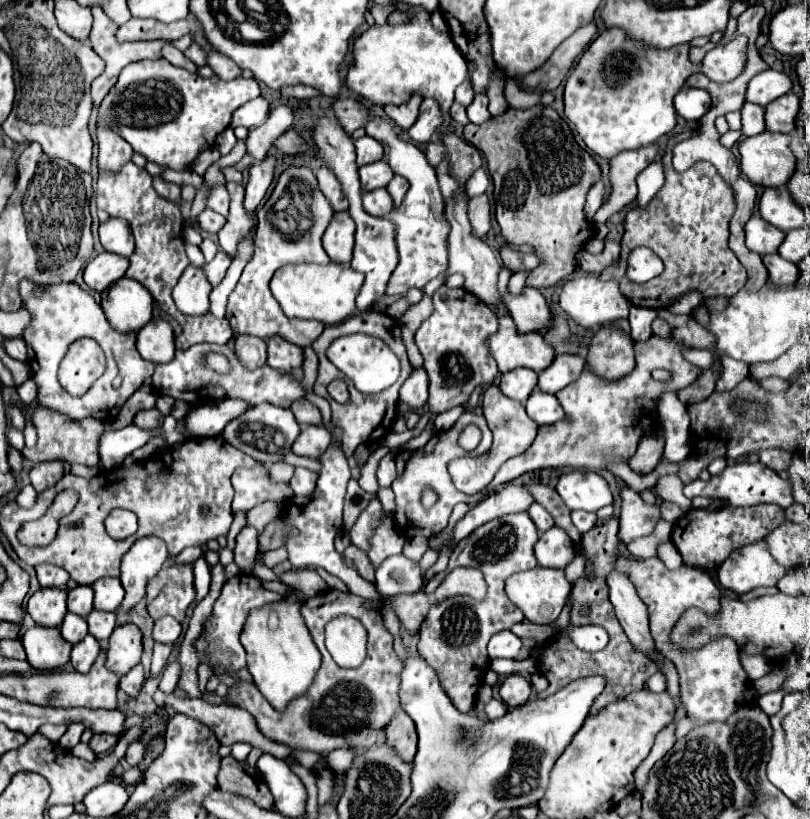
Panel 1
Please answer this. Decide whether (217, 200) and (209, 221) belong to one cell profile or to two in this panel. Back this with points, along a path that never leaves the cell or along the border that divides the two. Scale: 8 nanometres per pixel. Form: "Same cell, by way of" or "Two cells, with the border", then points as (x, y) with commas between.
Two cells, with the border (206, 208), (209, 208), (210, 210), (213, 210), (214, 212), (217, 212), (218, 214), (221, 214), (222, 216), (226, 217)

